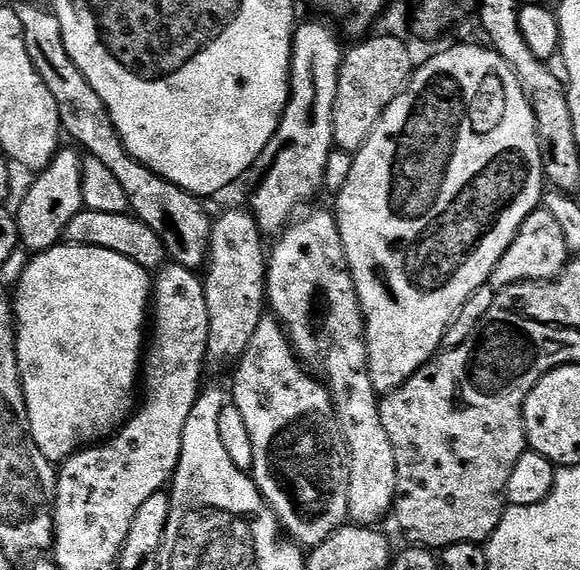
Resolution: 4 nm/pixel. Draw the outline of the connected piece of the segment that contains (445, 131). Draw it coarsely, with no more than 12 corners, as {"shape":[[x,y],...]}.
{"shape":[[452,45],[334,216],[393,393],[546,192],[534,111]]}

